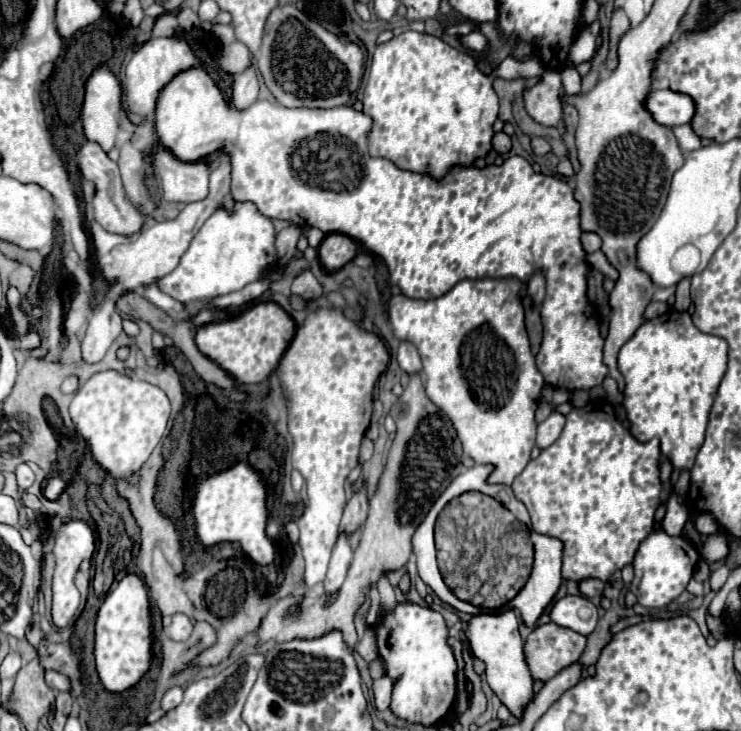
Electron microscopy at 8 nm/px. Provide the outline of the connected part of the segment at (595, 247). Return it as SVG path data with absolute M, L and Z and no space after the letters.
M583 233L581 239L583 239L583 249L585 249L587 253L595 253L595 251L599 251L599 247L601 247L601 239L599 239L599 235L595 235L595 233Z

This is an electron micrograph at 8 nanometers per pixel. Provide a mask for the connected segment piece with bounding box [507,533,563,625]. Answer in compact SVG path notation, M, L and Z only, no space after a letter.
M531 533L531 541L533 541L533 547L535 547L533 571L531 571L525 587L507 605L507 609L517 609L521 619L527 625L533 625L539 619L539 615L551 603L551 599L555 597L555 593L557 593L557 589L561 585L561 551L563 551L563 543L559 539L555 539L555 537L549 537L549 535Z

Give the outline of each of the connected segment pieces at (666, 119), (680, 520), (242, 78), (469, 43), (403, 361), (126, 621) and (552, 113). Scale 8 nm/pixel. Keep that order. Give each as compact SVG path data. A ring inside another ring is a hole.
M651 89L643 105L651 113L653 121L663 127L685 125L695 113L695 103L691 103L687 95L675 95L667 89Z
M671 493L669 501L667 501L667 513L665 513L663 523L661 523L663 531L667 535L679 535L685 521L687 521L687 507L675 493Z
M249 67L247 71L233 75L233 79L235 79L235 83L233 83L233 99L231 99L231 103L235 107L239 107L239 109L245 109L251 103L255 103L257 93L259 93L259 83L257 83L255 69Z
M469 33L469 35L463 35L459 41L469 51L481 53L481 51L487 51L489 49L489 41L487 41L487 37L483 33Z
M401 341L399 345L399 351L397 351L397 361L399 361L399 367L403 371L407 371L409 375L421 371L421 357L419 357L419 351L413 343L409 341Z
M127 573L105 597L95 625L95 667L107 691L125 691L137 685L151 669L151 615L149 595L135 573Z
M555 69L551 73L545 73L545 77L541 77L541 83L525 89L523 93L527 113L541 125L557 127L563 121L561 93L561 73Z

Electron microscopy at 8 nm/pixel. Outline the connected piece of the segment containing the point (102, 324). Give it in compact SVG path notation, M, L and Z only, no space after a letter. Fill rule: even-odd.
M107 299L107 301L93 313L93 317L91 317L91 321L89 321L87 335L85 335L83 343L81 343L81 355L83 355L83 359L85 359L87 363L99 363L99 361L105 357L107 349L113 345L113 341L115 341L121 333L123 333L123 317L121 317L121 313L119 313L119 309L117 309L117 299Z

